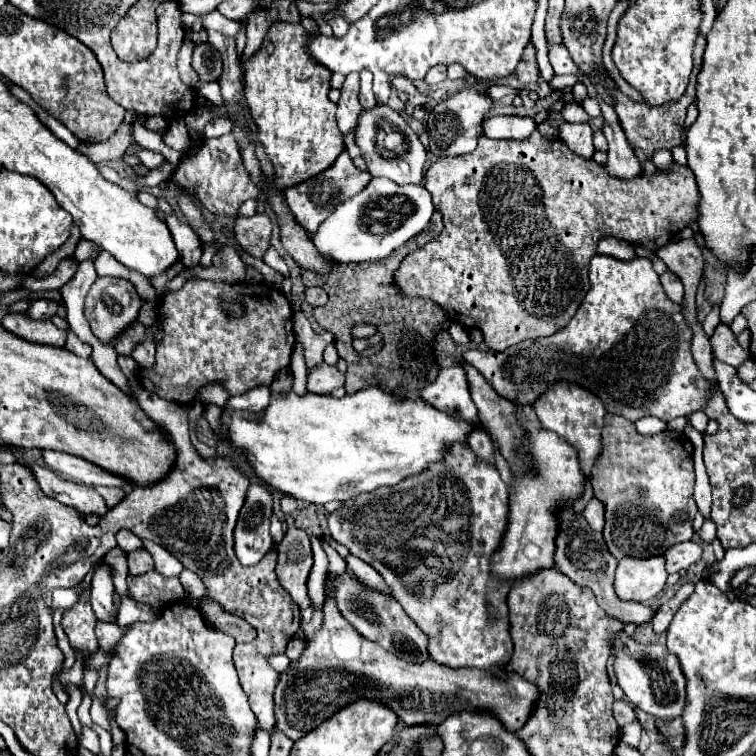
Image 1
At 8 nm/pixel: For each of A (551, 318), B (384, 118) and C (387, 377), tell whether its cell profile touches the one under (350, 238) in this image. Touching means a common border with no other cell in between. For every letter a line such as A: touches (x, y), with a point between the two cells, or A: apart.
A: touches (430, 196)
B: touches (395, 181)
C: touches (394, 250)

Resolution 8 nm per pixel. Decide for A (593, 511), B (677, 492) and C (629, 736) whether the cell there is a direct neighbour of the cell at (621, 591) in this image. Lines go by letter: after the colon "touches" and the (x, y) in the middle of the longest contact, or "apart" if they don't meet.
A: apart
B: touches (640, 558)
C: apart

